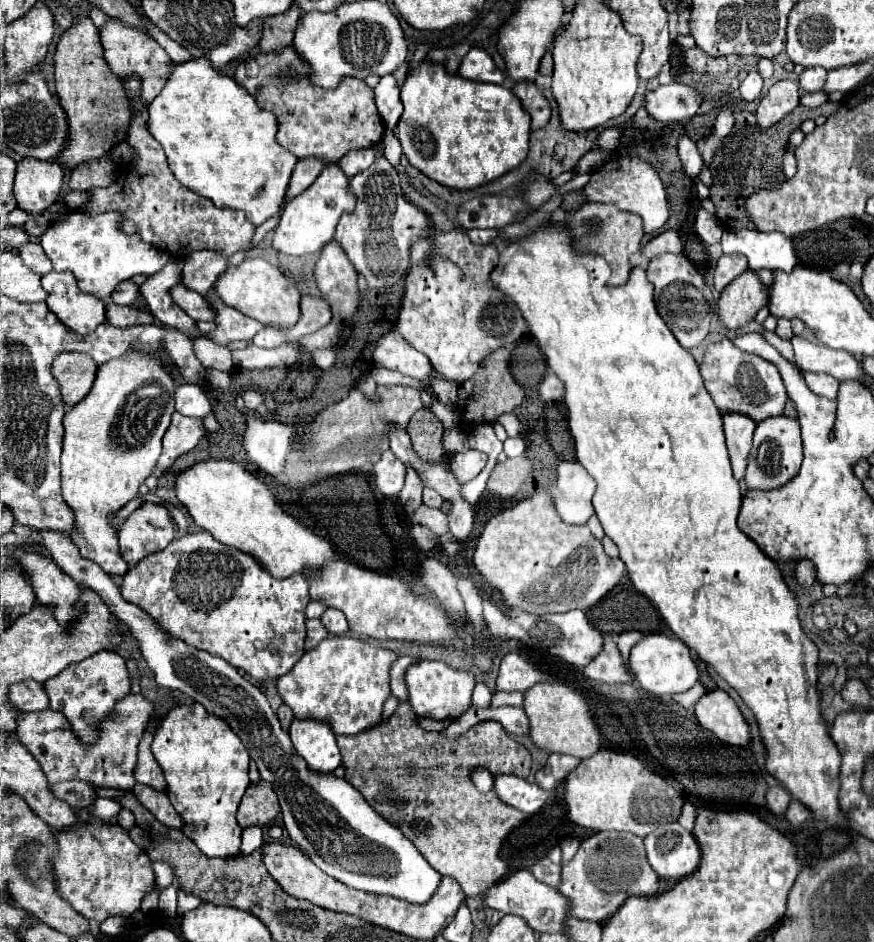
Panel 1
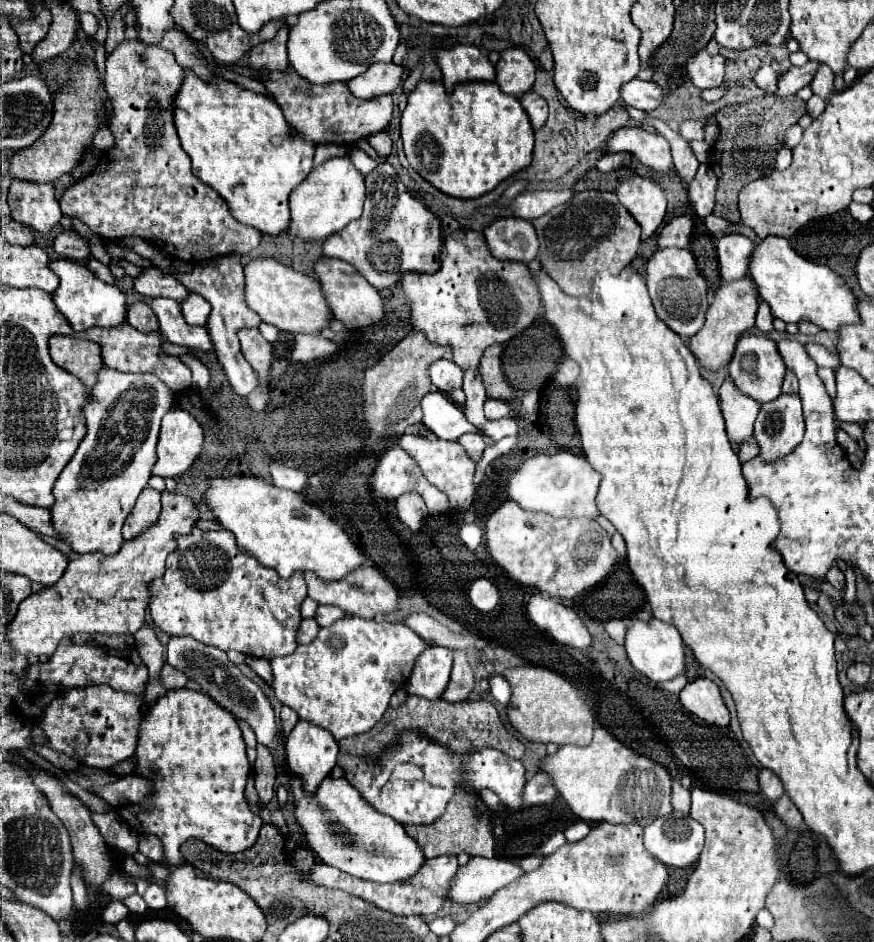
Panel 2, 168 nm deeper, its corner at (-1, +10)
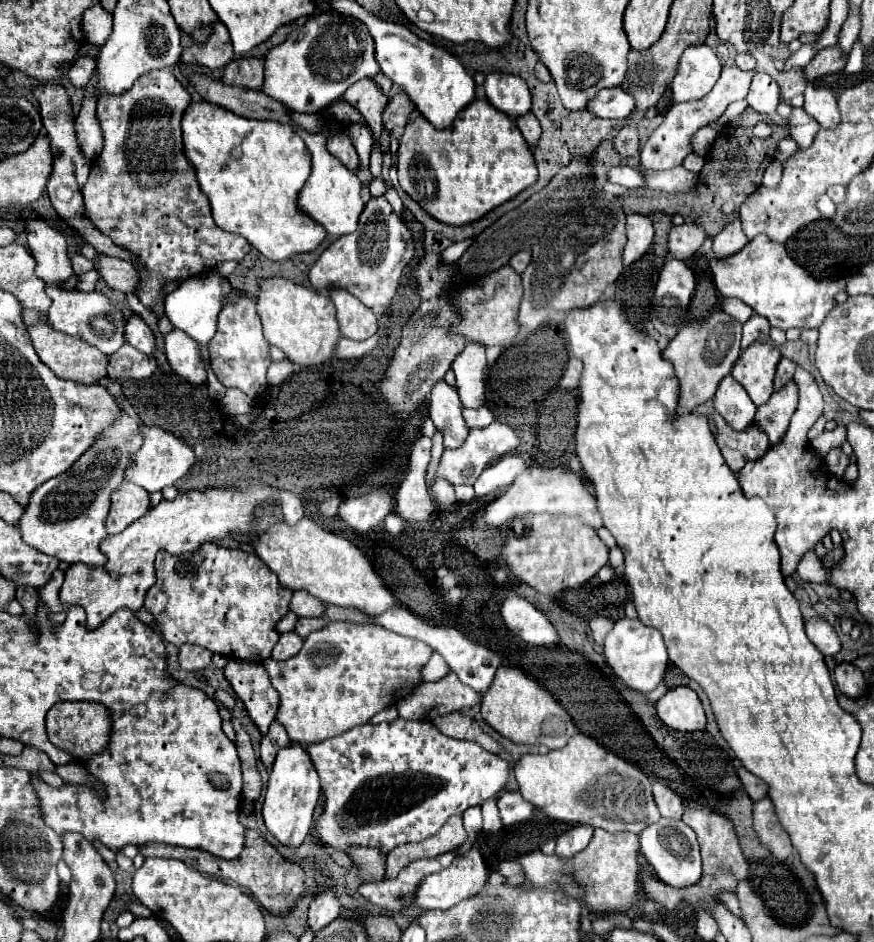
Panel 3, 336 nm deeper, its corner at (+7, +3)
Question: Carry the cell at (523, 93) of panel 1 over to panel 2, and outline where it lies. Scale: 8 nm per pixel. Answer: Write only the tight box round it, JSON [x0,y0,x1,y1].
[519,91,549,129]

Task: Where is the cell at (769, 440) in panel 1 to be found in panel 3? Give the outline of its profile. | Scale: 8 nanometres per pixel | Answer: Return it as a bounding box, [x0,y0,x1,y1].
[755,382,797,444]

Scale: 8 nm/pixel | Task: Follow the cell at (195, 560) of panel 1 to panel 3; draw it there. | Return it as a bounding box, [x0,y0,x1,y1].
[145,544,293,662]

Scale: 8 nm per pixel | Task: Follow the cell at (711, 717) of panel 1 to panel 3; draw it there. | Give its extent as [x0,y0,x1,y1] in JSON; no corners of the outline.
[655,686,705,732]

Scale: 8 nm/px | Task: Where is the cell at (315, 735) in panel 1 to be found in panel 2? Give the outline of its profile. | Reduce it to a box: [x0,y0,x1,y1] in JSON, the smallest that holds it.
[287,721,339,791]

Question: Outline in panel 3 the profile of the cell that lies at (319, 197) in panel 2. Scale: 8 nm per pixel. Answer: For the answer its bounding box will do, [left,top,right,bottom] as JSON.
[295,130,365,236]

